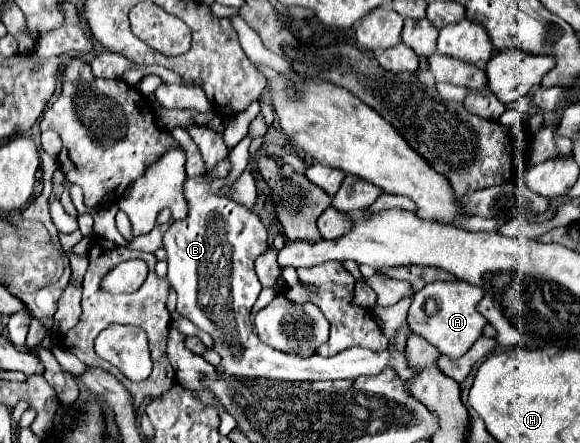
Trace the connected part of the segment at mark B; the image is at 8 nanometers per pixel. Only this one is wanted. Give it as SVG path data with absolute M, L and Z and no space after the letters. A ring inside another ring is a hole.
M247 135L239 145L229 149L229 173L225 177L209 177L201 173L187 177L183 195L187 199L187 217L173 221L163 235L167 249L167 279L177 291L177 311L191 319L197 327L213 337L213 349L221 355L223 375L237 379L275 379L275 381L327 381L327 379L355 379L359 375L375 375L385 367L399 371L401 379L407 381L413 371L405 363L405 339L409 327L403 327L395 337L393 351L373 353L369 349L345 349L333 357L299 357L275 351L263 345L253 333L251 307L257 301L261 283L255 275L253 261L267 251L267 229L263 221L245 205L221 195L223 187L231 187L249 163L249 145L252 138Z

